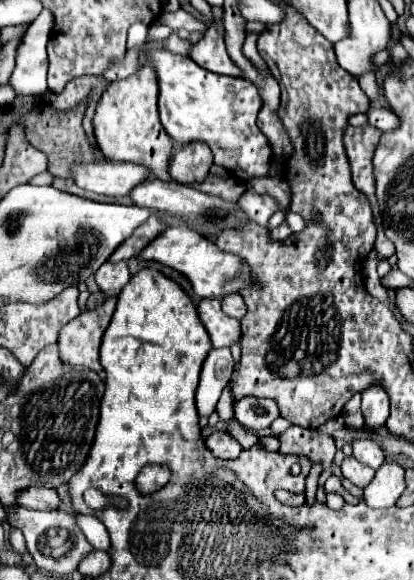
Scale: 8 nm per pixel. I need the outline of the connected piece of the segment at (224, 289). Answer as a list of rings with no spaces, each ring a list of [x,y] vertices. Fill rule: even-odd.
[[[187,226],[165,228],[137,254],[137,258],[153,260],[153,262],[159,262],[163,266],[177,270],[191,282],[193,292],[201,298],[211,298],[211,296],[223,298],[223,296],[239,292],[241,288],[251,284],[251,270],[239,256],[219,250],[211,238],[199,236],[199,232],[195,232]]]

